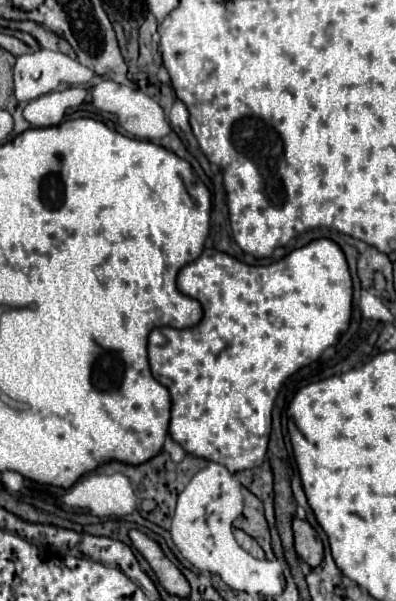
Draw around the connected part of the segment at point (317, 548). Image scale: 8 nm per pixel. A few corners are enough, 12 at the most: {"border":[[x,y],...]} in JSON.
{"border":[[294,519],[298,557],[310,567],[324,559],[324,547],[310,523]]}

